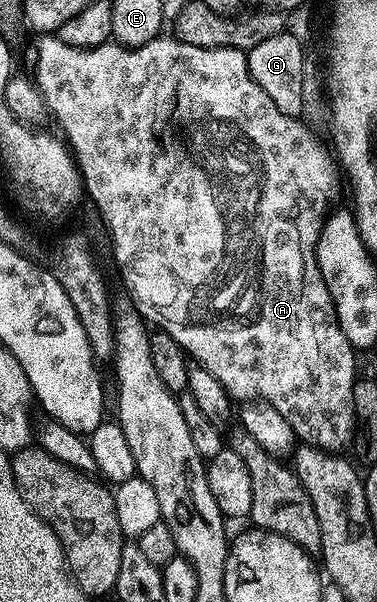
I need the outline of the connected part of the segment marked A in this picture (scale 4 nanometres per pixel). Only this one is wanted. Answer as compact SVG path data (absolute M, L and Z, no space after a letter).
M46 33L34 47L32 75L47 112L58 122L78 164L82 185L99 195L110 214L126 284L151 324L170 334L186 353L194 354L200 367L216 377L230 402L269 404L289 424L292 433L300 437L300 445L304 445L311 460L350 463L358 455L358 414L354 400L356 356L348 349L348 341L344 341L335 300L326 289L316 261L322 228L330 222L336 208L334 171L321 145L305 127L307 124L301 118L280 113L268 93L252 81L246 52L231 47L208 49L188 45L177 37L166 38L159 37L139 47L123 47L117 41L101 43L98 47L73 47Z

